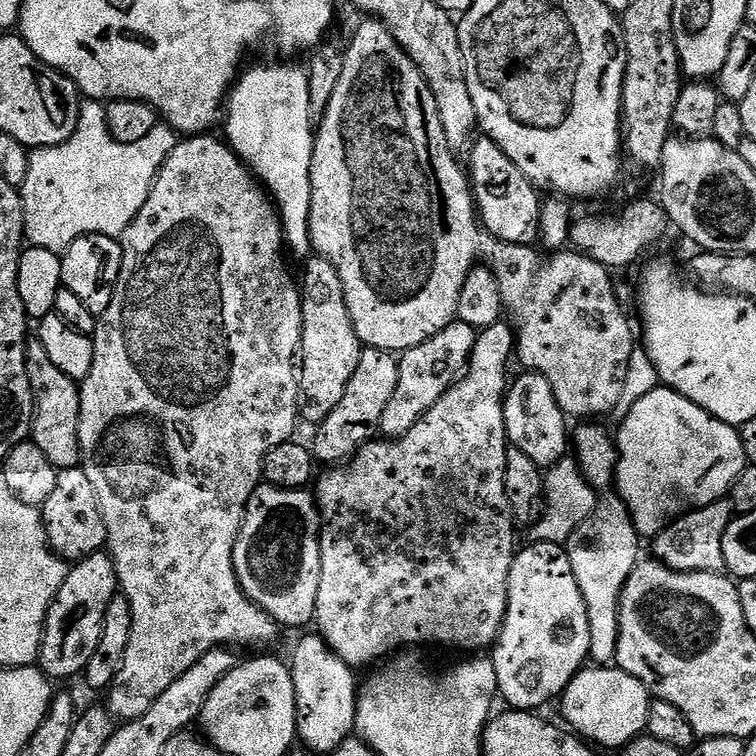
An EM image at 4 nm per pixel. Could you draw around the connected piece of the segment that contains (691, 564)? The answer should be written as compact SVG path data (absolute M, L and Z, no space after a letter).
M727 499L714 502L710 506L693 508L667 524L651 541L651 555L661 564L676 572L718 572L725 571L722 558L722 538L734 518L732 505Z

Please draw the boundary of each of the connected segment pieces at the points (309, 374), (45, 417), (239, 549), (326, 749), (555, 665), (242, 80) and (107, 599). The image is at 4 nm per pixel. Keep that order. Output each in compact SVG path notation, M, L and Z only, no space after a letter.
M315 254L309 255L303 264L304 282L302 280L298 286L302 302L302 338L298 349L302 416L312 426L319 426L330 410L342 402L342 394L346 394L354 370L358 370L362 345L354 330L354 322L350 322L350 310L346 310L346 294L338 270L334 270L326 258Z
M29 339L28 349L26 350L26 370L30 378L30 386L32 387L32 397L36 403L36 412L32 416L32 435L31 443L38 446L38 450L42 450L42 454L46 454L46 458L50 458L50 462L56 469L62 468L78 468L81 467L80 459L80 384L77 381L66 378L66 374L62 374L62 370L58 370L58 366L54 366L54 362L50 362L46 350L42 347L42 342L38 339Z
M261 483L260 487L254 490L254 494L244 511L244 521L238 530L236 541L234 542L234 574L238 578L240 588L246 594L246 598L250 598L250 602L254 602L262 610L266 610L266 614L270 614L270 618L274 618L276 623L285 629L300 628L303 624L311 625L315 621L318 582L322 578L322 558L320 557L320 509L316 507L316 501L311 491L294 488L275 488L273 484L265 483Z
M319 634L304 636L292 652L290 667L296 699L296 734L312 752L330 754L353 735L356 726L357 673L330 650Z
M532 542L529 545L529 548L521 547L517 551L512 563L510 578L508 579L506 618L500 631L500 637L496 639L495 645L490 652L490 659L496 675L499 699L501 701L504 699L508 703L505 705L512 710L540 710L543 704L550 703L552 699L553 703L557 698L563 696L566 686L580 673L581 668L585 667L586 661L589 659L588 651L590 650L590 618L586 618L586 602L582 598L582 590L578 590L578 578L574 578L574 566L570 566L567 547L541 542Z
M276 64L273 68L252 68L248 73L246 72L233 83L228 93L226 115L222 120L225 132L223 135L226 137L228 147L248 167L248 171L264 185L269 197L274 201L280 225L284 227L284 243L287 251L300 256L299 258L304 258L312 252L310 166L312 165L312 151L316 145L308 74L303 67L299 68L296 64Z
M107 551L95 552L93 556L77 560L69 567L66 582L62 582L62 590L58 590L56 600L48 611L40 643L38 667L49 680L59 682L71 676L79 677L83 673L94 650L98 650L106 606L110 606L117 594L114 562Z

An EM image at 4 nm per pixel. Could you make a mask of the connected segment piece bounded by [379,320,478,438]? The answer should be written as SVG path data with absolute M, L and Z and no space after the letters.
M455 320L434 338L412 347L399 357L398 387L394 389L390 403L386 405L386 411L382 413L379 431L381 437L398 438L406 434L406 430L410 430L414 422L418 422L428 413L428 410L434 406L434 402L442 398L442 394L467 368L468 360L476 345L477 335L474 328Z

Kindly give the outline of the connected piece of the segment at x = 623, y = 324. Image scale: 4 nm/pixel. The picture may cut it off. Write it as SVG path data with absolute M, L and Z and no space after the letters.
M510 244L507 245L506 252L508 252L508 261L504 264L504 276L503 272L497 275L496 281L500 287L500 293L504 299L504 307L507 315L510 317L510 323L516 333L516 347L514 349L515 359L520 359L520 368L542 374L554 391L554 396L558 401L558 406L563 410L565 416L577 420L588 420L591 418L600 418L602 414L611 415L617 408L619 402L622 400L623 387L626 384L626 376L629 374L630 356L633 354L633 350L636 347L636 341L634 341L634 332L632 326L623 310L620 306L620 302L616 296L614 290L614 284L612 282L611 271L604 268L600 263L594 262L586 255L582 255L575 250L564 250L555 253L550 260L544 261L538 253L535 252L535 247L527 244Z

